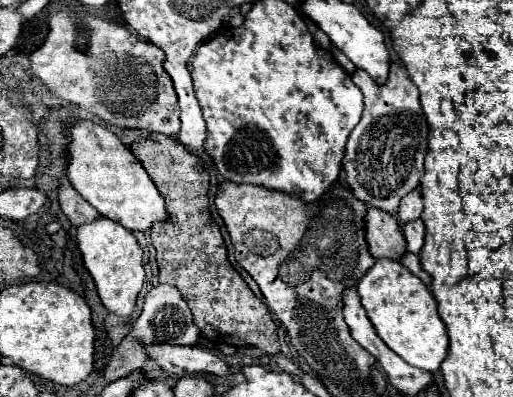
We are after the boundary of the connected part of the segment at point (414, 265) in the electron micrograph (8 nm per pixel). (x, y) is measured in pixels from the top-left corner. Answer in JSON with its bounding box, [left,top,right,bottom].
[399,253,431,286]

